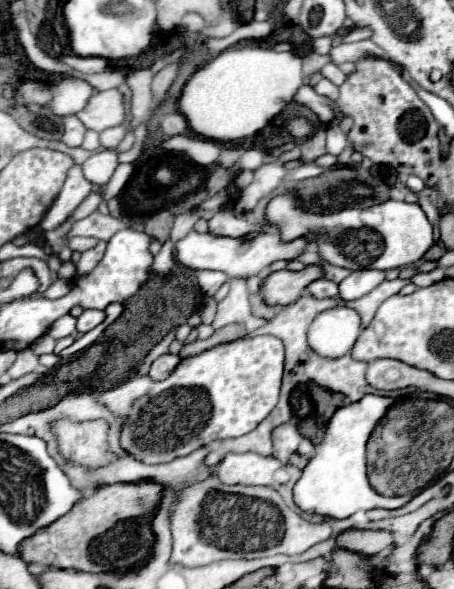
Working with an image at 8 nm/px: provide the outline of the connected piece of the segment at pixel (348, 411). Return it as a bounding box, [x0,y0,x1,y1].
[295,394,413,518]

